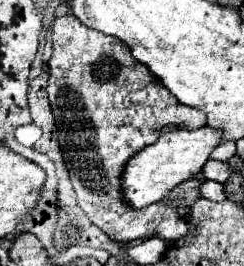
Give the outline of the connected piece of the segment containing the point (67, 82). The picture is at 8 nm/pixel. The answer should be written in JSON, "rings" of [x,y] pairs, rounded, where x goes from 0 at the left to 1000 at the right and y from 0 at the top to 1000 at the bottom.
{"rings":[[[250,60],[217,83],[217,211],[201,226],[193,353],[234,466],[258,602],[283,639],[324,782],[357,805],[357,820],[455,902],[504,917],[611,887],[643,887],[684,910],[750,895],[766,880],[766,842],[734,812],[734,774],[701,767],[693,752],[652,752],[611,782],[553,797],[553,782],[520,774],[520,752],[488,737],[488,647],[504,647],[504,617],[520,617],[553,571],[635,534],[652,504],[693,496],[693,474],[799,489],[848,466],[848,436],[824,414],[734,391],[734,376],[717,376],[717,361],[668,331],[668,308],[594,241],[537,211],[520,165],[504,165],[488,143],[430,135],[406,113],[357,105],[307,60]]]}

